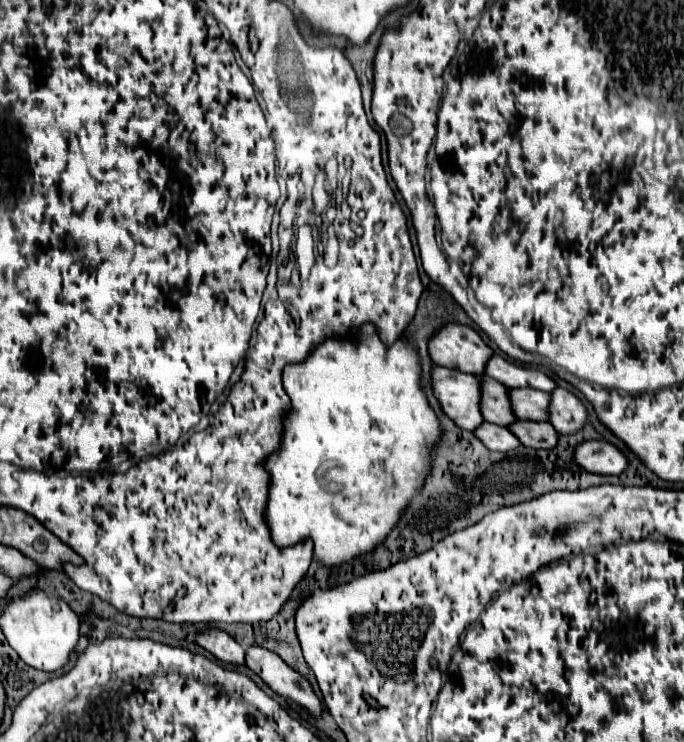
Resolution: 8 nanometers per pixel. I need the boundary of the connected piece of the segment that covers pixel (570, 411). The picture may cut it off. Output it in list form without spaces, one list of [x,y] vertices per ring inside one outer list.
[[[555,389],[551,393],[549,403],[549,423],[557,429],[561,435],[571,435],[579,431],[587,421],[585,405],[567,389]]]

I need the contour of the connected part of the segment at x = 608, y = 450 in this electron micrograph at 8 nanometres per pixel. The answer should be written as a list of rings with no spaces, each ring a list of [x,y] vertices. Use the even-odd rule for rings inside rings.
[[[583,441],[575,447],[575,463],[589,473],[619,475],[627,467],[625,455],[605,441]]]

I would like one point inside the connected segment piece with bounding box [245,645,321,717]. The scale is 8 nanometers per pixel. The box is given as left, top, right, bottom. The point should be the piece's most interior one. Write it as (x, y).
(269, 666)

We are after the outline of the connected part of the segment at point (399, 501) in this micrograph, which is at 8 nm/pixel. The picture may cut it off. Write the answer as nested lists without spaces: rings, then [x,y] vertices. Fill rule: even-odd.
[[[365,325],[363,329],[359,329],[355,333],[353,341],[339,341],[339,339],[329,339],[323,345],[319,345],[303,363],[297,365],[287,365],[283,369],[283,387],[287,391],[287,395],[291,397],[291,413],[285,419],[285,431],[283,431],[283,441],[281,441],[281,449],[277,453],[273,453],[267,461],[267,471],[271,473],[271,487],[269,487],[269,513],[267,513],[267,523],[271,529],[271,537],[279,547],[285,545],[295,545],[307,537],[313,539],[315,543],[315,559],[319,559],[323,565],[341,565],[343,561],[349,561],[361,553],[369,553],[375,549],[377,543],[381,543],[387,533],[391,531],[391,527],[397,523],[399,519],[399,511],[407,505],[407,501],[413,497],[413,493],[417,491],[417,487],[421,485],[427,467],[429,467],[429,451],[433,449],[433,445],[439,441],[441,437],[441,429],[439,429],[439,421],[435,417],[435,413],[429,409],[427,405],[427,397],[419,387],[419,357],[415,353],[415,349],[405,341],[405,337],[401,337],[395,345],[385,347],[377,335],[377,331],[371,325]],[[325,483],[335,483],[337,489],[329,491],[325,487]]]

